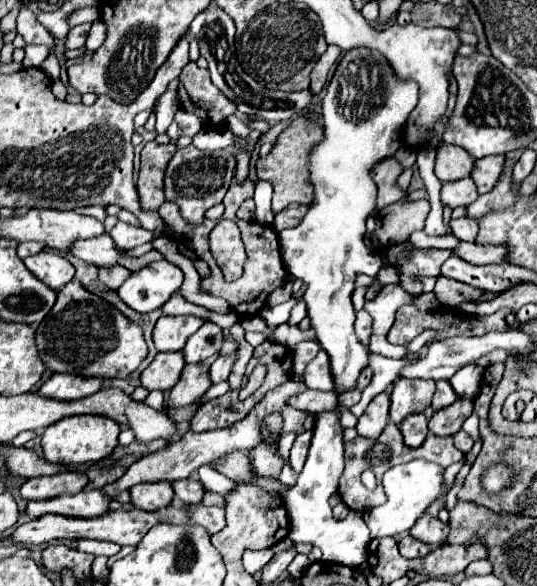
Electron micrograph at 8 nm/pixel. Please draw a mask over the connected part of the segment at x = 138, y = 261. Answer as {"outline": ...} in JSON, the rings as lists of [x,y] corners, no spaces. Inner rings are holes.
{"outline":[[[150,251],[146,255],[142,255],[142,257],[120,257],[118,263],[122,267],[126,267],[128,271],[136,271],[136,269],[142,269],[144,265],[148,265],[152,261],[158,261],[158,259],[162,259],[162,255],[158,251]]]}

